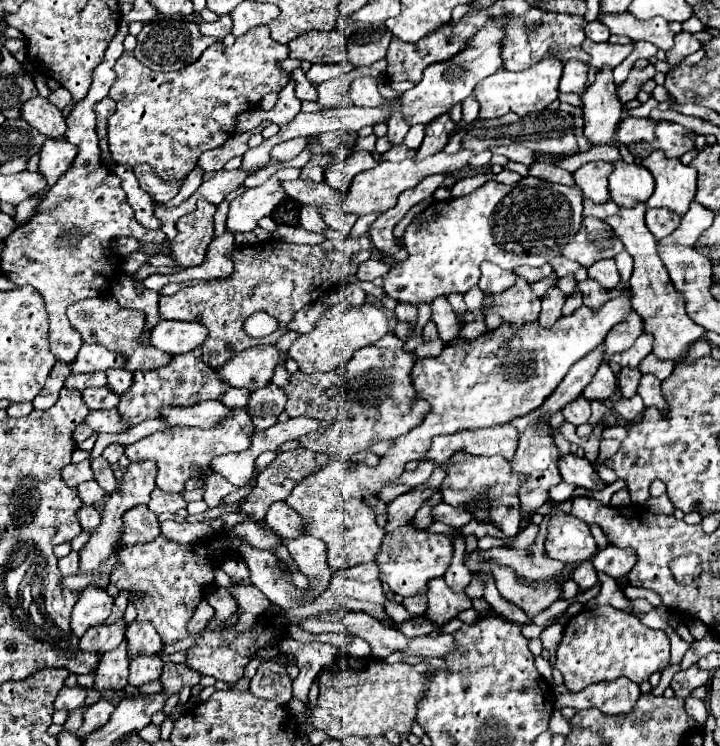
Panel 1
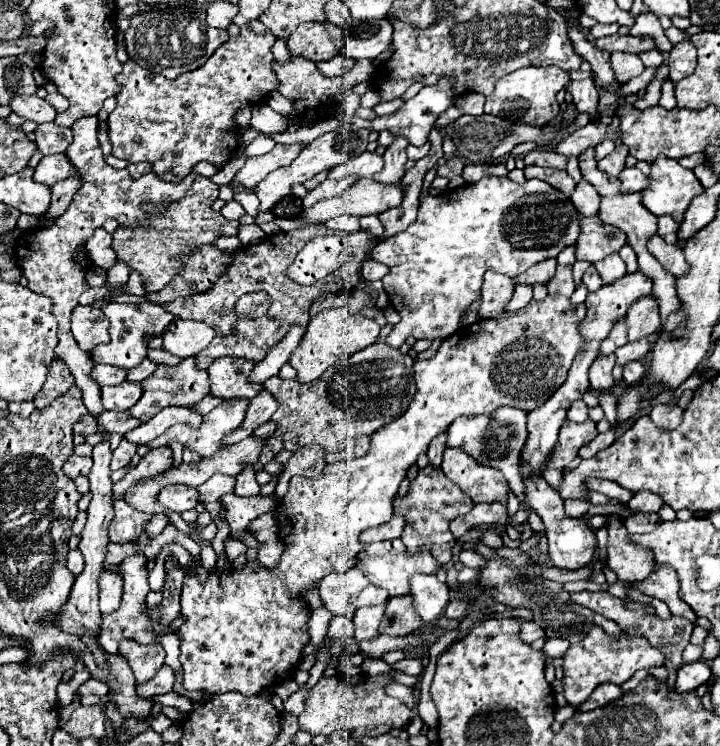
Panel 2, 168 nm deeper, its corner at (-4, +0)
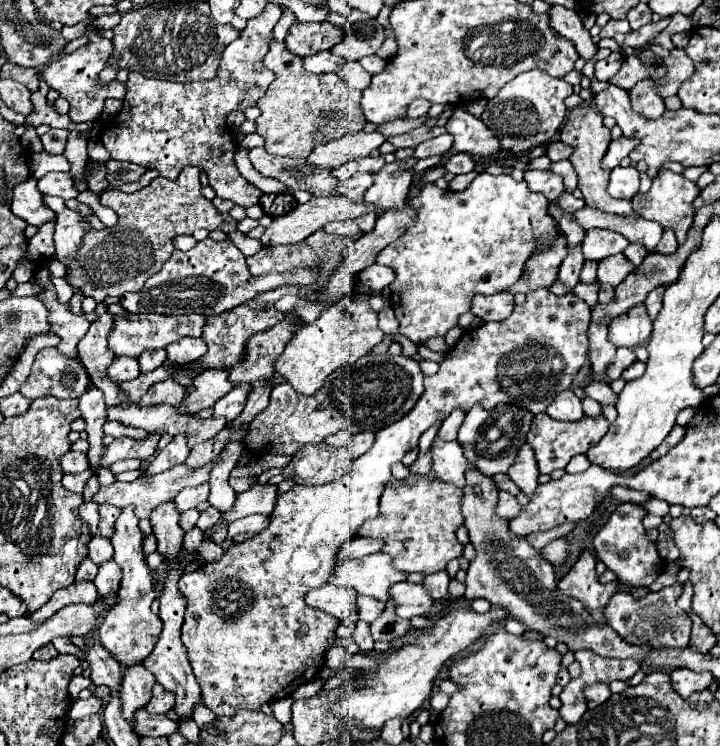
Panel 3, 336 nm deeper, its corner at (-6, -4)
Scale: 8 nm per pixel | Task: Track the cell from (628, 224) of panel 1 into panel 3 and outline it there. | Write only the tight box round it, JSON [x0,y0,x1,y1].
[559,104,637,216]

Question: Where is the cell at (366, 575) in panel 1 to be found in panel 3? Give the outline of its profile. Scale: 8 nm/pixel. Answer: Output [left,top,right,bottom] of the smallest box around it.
[305,584,357,622]

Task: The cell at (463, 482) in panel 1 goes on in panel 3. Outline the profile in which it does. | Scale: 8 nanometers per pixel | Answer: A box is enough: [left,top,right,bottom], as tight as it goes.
[433,440,468,489]

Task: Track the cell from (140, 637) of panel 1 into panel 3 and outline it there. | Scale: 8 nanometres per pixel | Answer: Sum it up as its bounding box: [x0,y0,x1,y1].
[121,664,155,722]

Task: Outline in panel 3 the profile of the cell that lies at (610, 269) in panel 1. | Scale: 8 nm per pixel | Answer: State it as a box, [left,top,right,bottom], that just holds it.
[597,254,635,286]

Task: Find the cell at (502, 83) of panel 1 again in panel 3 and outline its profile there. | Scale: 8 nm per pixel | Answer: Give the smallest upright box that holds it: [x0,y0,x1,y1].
[481,70,573,152]

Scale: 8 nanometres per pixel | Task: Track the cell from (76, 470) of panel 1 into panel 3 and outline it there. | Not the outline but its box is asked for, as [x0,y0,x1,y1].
[61,452,89,474]

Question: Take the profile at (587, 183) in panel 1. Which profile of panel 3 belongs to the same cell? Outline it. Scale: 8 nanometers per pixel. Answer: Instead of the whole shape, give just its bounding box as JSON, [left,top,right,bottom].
[601,136,637,170]

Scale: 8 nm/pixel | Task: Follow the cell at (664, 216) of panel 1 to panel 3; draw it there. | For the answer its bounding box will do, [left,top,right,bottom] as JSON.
[659,228,677,254]

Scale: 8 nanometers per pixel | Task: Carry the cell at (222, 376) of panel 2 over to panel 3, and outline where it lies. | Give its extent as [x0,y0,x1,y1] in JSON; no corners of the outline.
[179,370,235,412]

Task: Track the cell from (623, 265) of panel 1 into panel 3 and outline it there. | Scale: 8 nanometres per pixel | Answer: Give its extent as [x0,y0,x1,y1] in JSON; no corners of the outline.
[623,244,647,266]

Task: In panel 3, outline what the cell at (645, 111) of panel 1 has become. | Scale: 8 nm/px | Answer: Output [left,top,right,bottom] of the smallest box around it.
[559,196,585,212]

